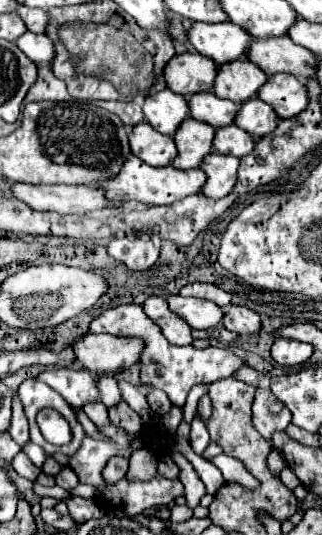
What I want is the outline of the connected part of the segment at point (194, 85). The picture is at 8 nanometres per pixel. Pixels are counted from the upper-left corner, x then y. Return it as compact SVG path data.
M181 53L165 65L165 83L173 93L189 97L199 91L211 91L217 75L217 65L199 53Z

